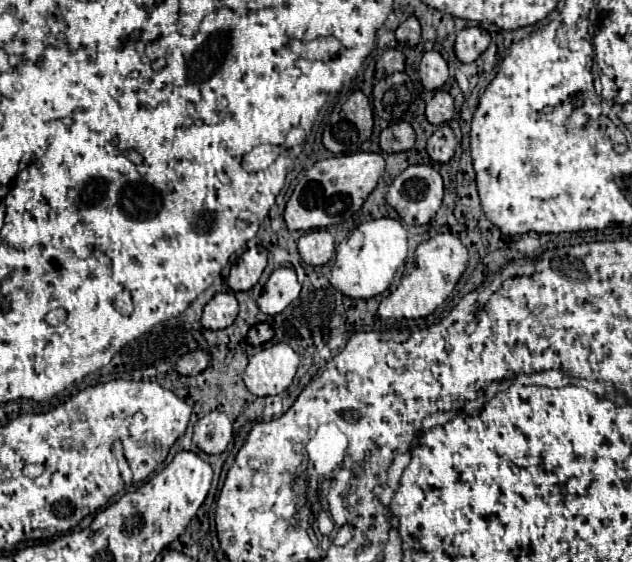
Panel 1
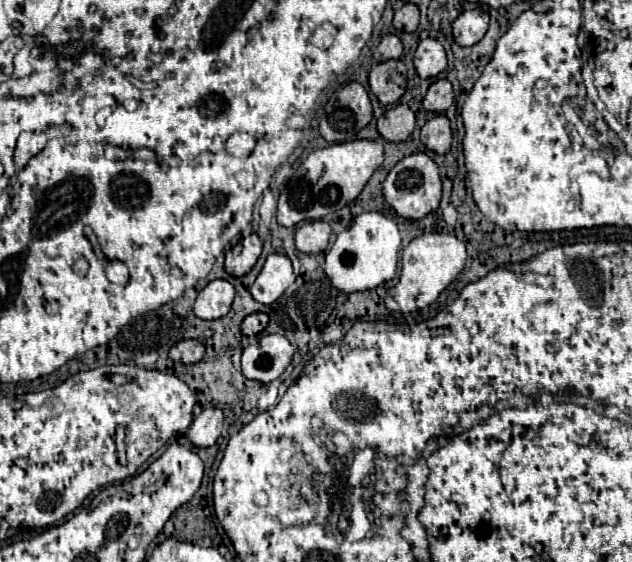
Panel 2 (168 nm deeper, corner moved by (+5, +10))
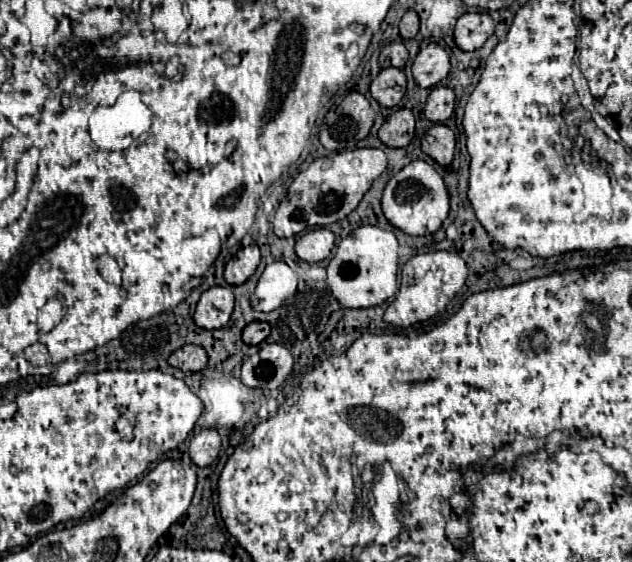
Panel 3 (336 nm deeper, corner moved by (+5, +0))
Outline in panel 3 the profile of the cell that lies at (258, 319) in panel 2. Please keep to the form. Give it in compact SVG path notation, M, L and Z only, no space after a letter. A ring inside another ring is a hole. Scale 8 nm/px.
M253 321L243 329L243 341L247 345L259 345L261 341L265 341L267 335L269 335L269 323Z

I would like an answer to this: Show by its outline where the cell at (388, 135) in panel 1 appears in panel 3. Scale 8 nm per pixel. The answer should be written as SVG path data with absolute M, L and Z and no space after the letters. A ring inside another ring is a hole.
M409 109L393 111L379 129L379 139L387 147L407 147L415 133L415 117Z

